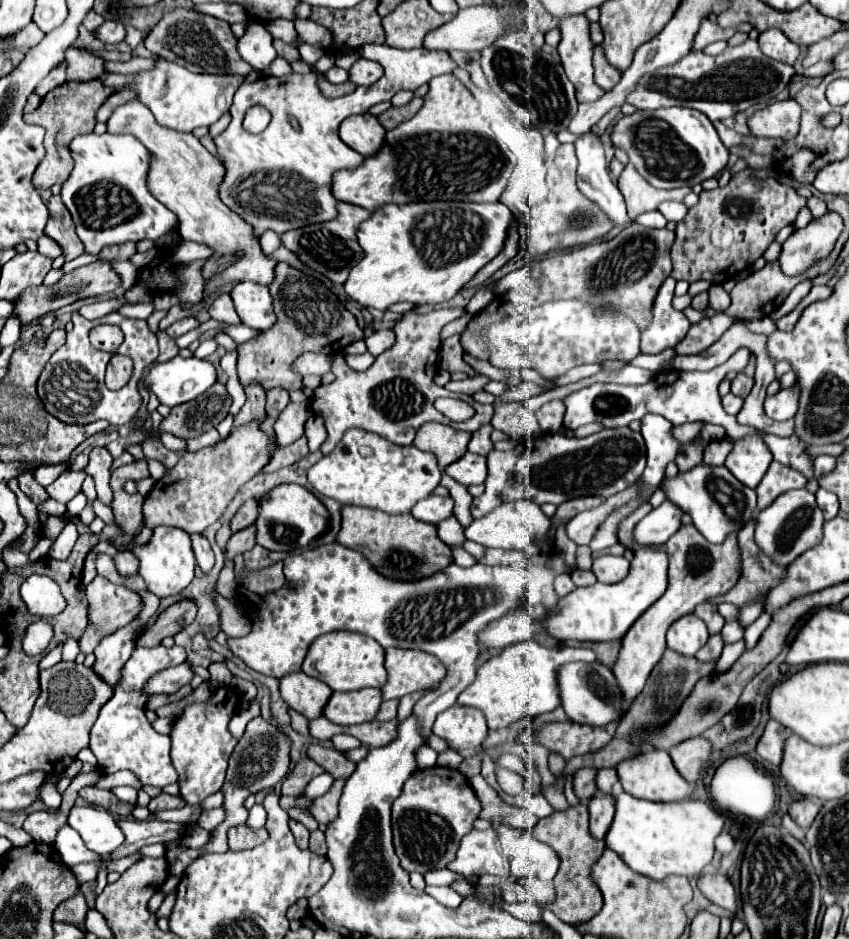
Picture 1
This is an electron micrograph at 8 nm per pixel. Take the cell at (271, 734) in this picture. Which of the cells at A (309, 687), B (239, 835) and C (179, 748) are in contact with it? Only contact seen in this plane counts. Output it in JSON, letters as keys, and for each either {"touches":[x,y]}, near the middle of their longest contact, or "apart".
{"A":"apart","B":{"touches":[230,828]},"C":{"touches":[227,765]}}

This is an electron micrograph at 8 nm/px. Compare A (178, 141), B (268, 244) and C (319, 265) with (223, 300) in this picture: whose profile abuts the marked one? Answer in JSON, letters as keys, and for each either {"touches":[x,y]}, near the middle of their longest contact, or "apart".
{"A":{"touches":[213,297]},"B":"apart","C":"apart"}

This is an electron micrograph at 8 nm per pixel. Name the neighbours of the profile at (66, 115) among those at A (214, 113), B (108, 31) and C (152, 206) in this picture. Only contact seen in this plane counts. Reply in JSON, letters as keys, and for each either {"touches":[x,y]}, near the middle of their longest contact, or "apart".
{"A":{"touches":[106,85]},"B":"apart","C":{"touches":[71,154]}}

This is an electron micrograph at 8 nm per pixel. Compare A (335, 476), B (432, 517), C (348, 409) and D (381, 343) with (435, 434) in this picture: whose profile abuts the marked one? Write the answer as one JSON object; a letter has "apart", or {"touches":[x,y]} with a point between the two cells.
{"A":{"touches":[429,452]},"B":"apart","C":{"touches":[442,423]},"D":"apart"}

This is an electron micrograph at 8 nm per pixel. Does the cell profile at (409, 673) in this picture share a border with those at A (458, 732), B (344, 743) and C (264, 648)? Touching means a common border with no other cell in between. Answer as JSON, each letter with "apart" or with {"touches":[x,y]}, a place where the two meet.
{"A":"apart","B":"apart","C":{"touches":[425,652]}}

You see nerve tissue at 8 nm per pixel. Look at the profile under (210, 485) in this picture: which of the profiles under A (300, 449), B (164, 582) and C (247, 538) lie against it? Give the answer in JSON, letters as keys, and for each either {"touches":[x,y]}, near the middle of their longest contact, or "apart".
{"A":{"touches":[269,458]},"B":{"touches":[173,526]},"C":"apart"}

